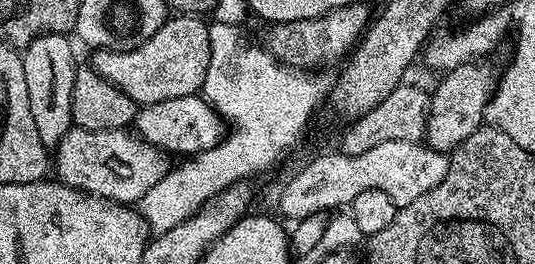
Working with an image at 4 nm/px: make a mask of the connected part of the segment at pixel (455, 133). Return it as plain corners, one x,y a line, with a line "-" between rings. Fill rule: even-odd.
472,61
444,72
435,91
432,90
428,100
425,141
434,151
448,153
453,151
461,141
465,141
466,137
469,137
470,133
475,132
478,127
482,126
486,116
487,103
494,94
497,82
496,74
492,73
490,67
485,64
486,62
483,61

